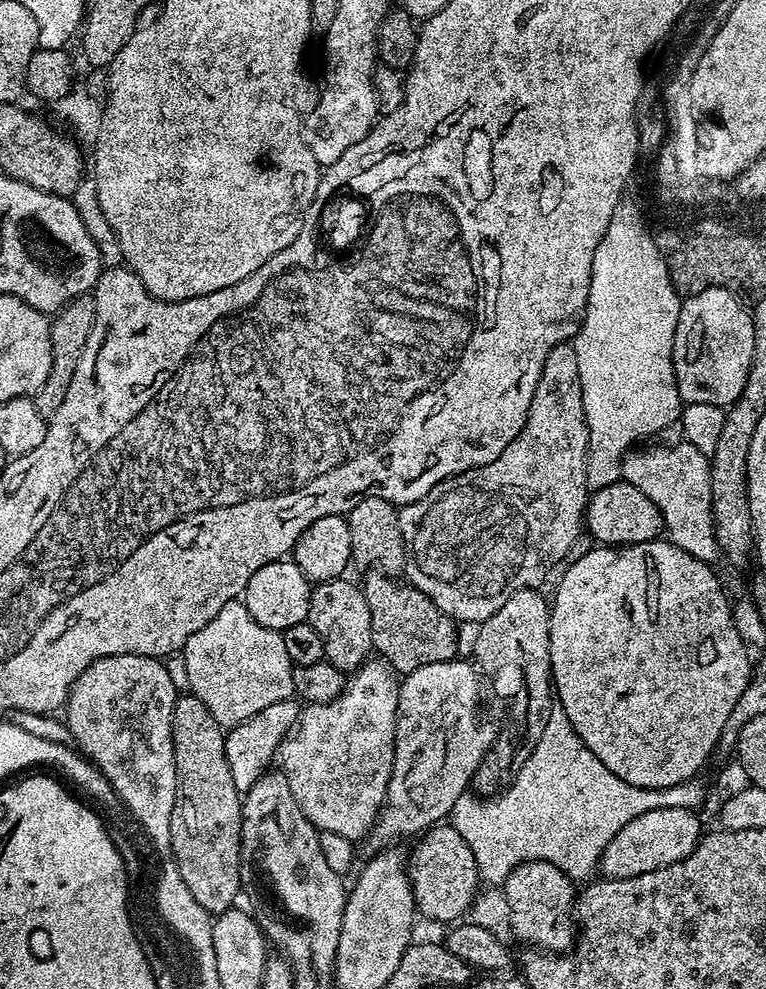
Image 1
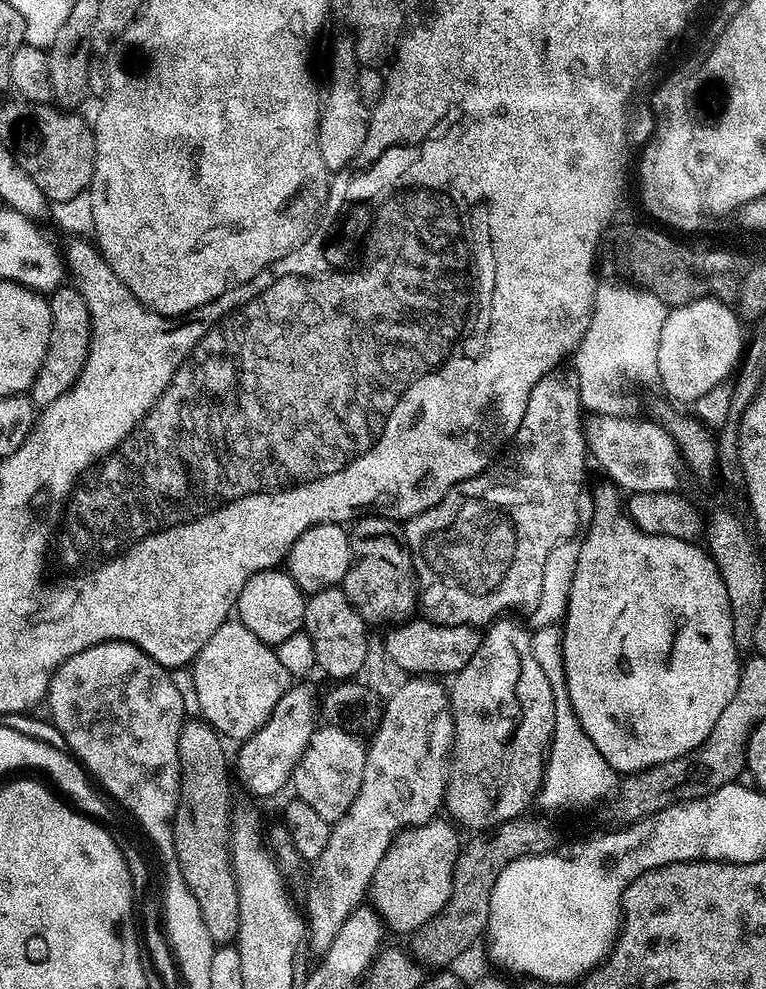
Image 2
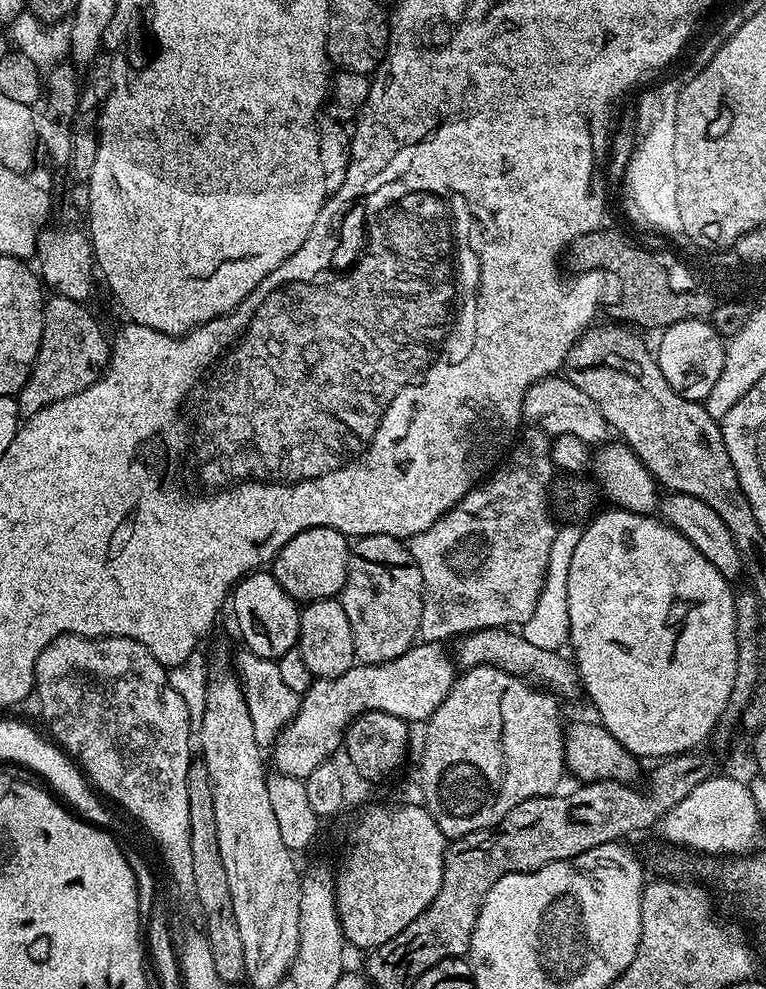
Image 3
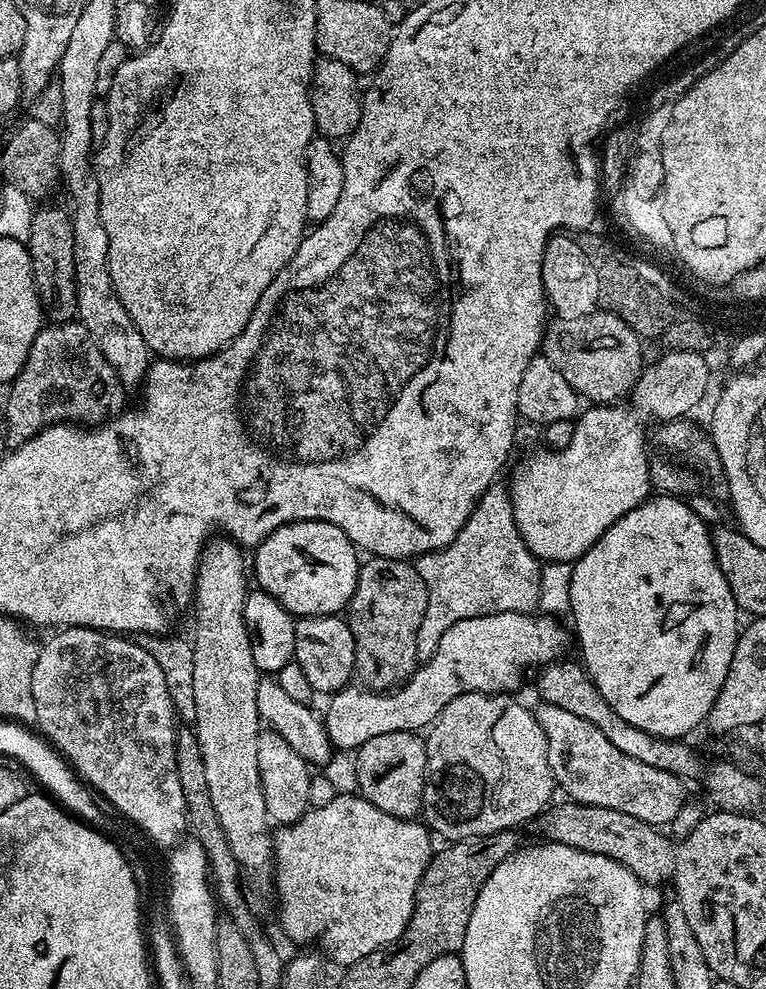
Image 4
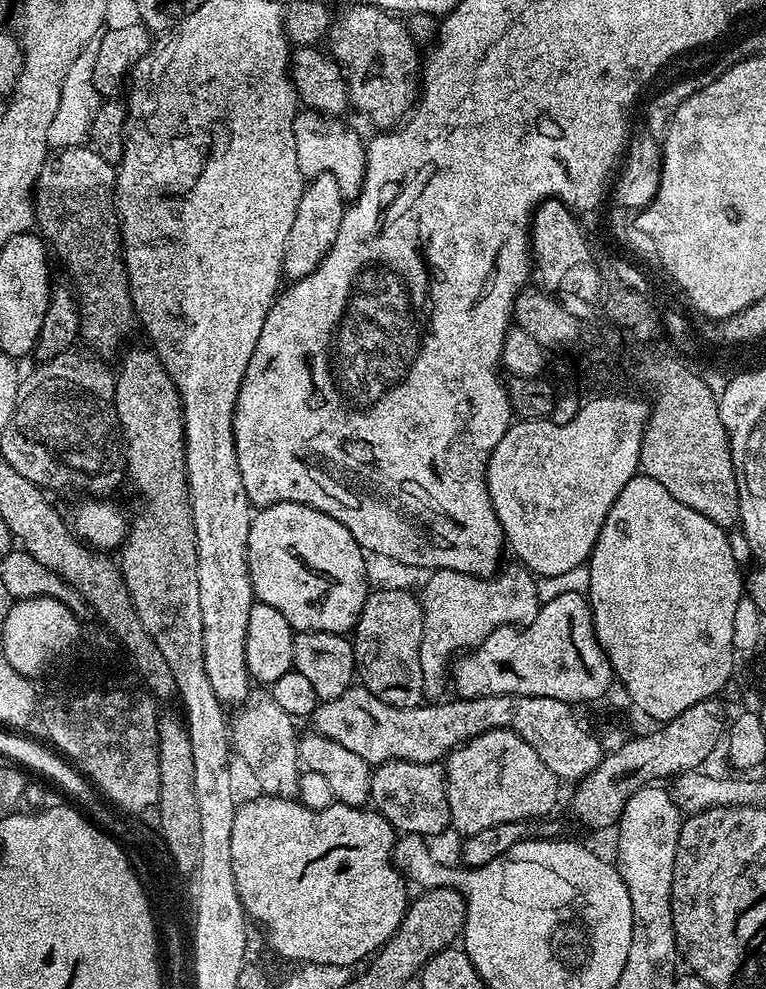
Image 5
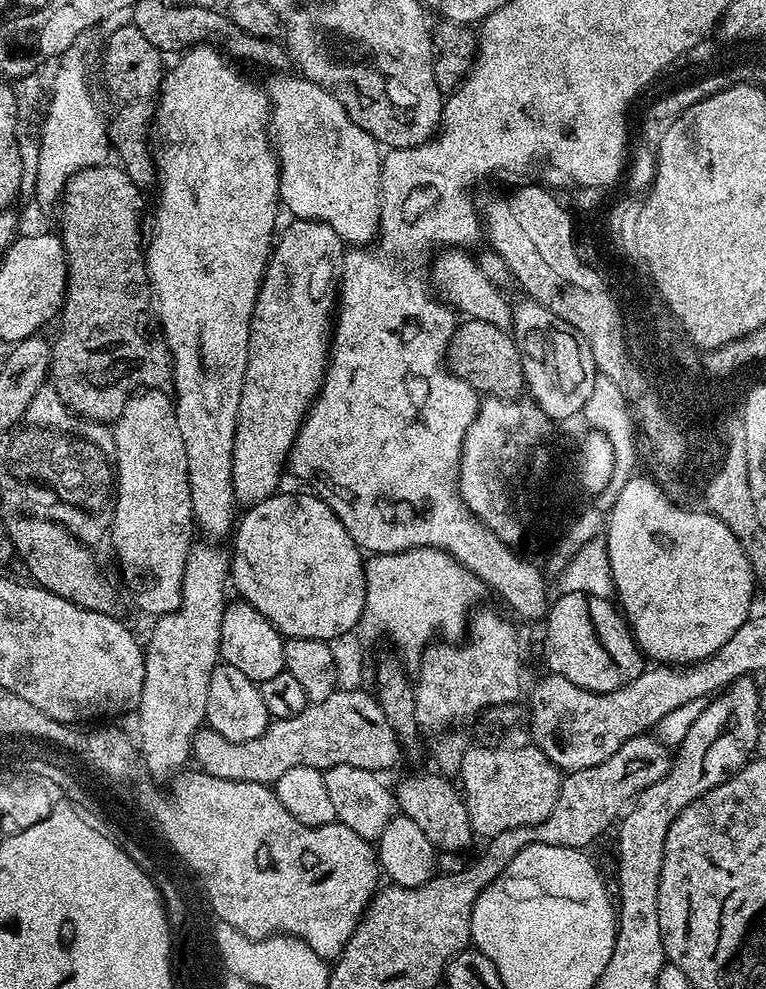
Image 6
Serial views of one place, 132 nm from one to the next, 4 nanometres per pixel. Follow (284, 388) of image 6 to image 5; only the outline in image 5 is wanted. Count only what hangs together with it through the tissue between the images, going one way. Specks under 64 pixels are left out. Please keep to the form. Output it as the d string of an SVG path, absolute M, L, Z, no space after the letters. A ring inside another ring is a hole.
M323 172L311 177L304 185L304 193L298 202L298 214L294 214L294 226L290 226L290 238L286 242L286 254L284 255L284 276L289 281L301 280L306 274L310 274L320 264L322 258L334 246L334 238L338 238L338 226L342 226L346 197L338 186L338 182L328 172Z

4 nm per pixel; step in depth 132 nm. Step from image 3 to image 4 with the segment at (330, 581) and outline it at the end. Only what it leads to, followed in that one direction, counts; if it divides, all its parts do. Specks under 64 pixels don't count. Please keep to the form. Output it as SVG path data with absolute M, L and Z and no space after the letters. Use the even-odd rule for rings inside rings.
M299 520L293 524L283 524L271 532L261 544L255 545L256 557L251 557L250 568L256 571L259 591L270 594L291 612L293 617L334 616L343 613L352 601L358 582L361 561L356 560L358 549L352 540L338 526L321 520Z

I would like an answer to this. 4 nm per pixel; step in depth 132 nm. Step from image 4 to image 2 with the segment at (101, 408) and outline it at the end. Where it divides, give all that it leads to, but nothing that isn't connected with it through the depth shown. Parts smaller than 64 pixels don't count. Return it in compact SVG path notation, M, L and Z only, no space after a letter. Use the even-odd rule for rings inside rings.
M61 286L47 297L50 306L50 342L46 346L46 358L34 378L30 399L37 409L49 408L55 400L62 398L76 384L86 366L86 358L92 341L92 319L86 310L82 294L71 286Z

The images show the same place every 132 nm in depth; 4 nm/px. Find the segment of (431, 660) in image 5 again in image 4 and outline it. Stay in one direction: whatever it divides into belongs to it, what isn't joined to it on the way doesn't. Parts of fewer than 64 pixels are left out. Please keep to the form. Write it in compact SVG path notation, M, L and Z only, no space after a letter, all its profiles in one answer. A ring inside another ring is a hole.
M503 483L491 484L476 502L476 509L464 524L464 529L456 535L454 542L435 552L425 552L415 557L414 563L422 582L426 582L428 591L428 609L422 618L422 626L418 630L418 646L416 659L423 662L436 653L440 636L454 626L454 622L462 622L466 618L485 616L495 612L527 612L535 613L540 607L540 575L541 561L528 547L516 525L512 498Z

